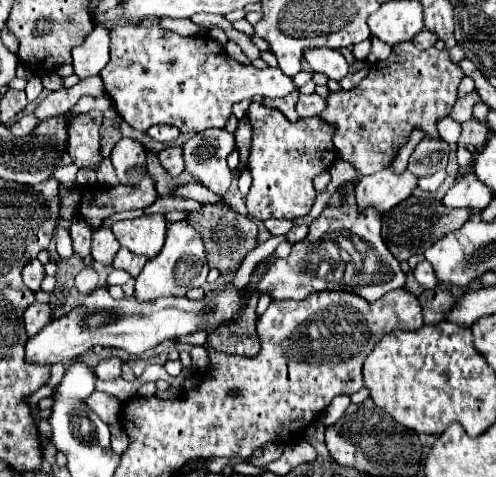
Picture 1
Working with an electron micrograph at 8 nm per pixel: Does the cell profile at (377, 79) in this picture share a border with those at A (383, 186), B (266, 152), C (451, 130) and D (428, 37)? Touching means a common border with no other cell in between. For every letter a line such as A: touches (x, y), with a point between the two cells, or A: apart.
A: touches (373, 173)
B: touches (333, 135)
C: touches (437, 126)
D: touches (420, 48)

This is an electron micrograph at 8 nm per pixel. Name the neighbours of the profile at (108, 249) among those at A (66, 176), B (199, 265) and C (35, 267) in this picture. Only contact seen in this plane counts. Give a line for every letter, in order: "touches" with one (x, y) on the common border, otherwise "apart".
A: apart
B: apart
C: apart

